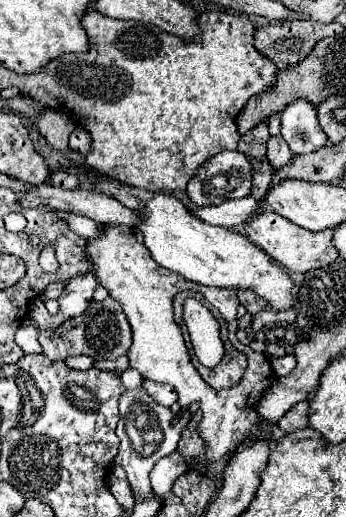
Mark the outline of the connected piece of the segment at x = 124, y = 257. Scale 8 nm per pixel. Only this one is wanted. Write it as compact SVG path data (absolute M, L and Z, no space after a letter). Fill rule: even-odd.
M109 224L103 228L101 236L87 242L87 256L93 264L93 270L97 274L97 280L101 286L105 286L115 298L131 328L133 328L133 344L127 352L129 366L135 368L145 380L171 384L179 396L179 406L187 408L191 404L197 404L201 410L201 420L197 424L197 432L205 444L205 454L201 464L215 468L219 464L229 464L233 454L239 452L239 448L253 442L255 436L263 434L261 428L261 416L255 412L255 404L261 402L261 398L267 394L267 390L273 384L275 372L271 372L271 364L263 352L253 352L249 346L243 346L235 332L237 332L237 296L233 288L207 288L203 284L195 284L191 280L185 280L183 276L159 266L149 250L143 246L143 236L139 230L129 228L125 224ZM181 290L197 290L201 292L207 302L213 302L213 306L223 314L225 322L229 322L229 340L235 344L237 350L241 350L249 366L245 370L245 376L241 382L233 388L215 392L197 372L197 368L191 364L187 346L181 338L181 328L177 322L173 322L173 294Z

